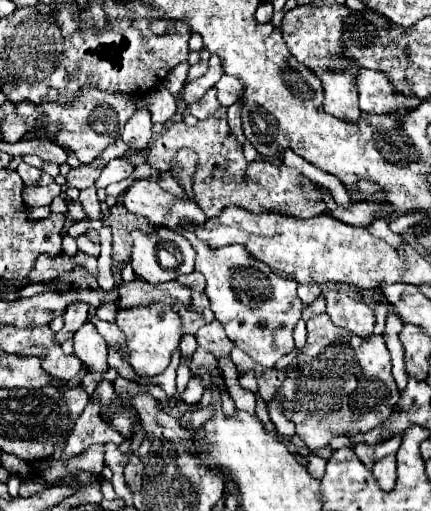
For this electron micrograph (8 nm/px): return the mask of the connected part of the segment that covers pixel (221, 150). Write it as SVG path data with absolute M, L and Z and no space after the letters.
M223 106L207 120L199 120L195 126L175 122L167 130L163 130L163 134L157 136L153 140L153 146L147 150L149 164L159 168L161 172L170 170L172 158L181 148L191 148L197 152L199 164L193 182L193 196L207 218L219 216L219 212L229 204L237 204L253 214L259 214L273 212L277 210L277 202L283 202L283 210L295 218L311 218L327 210L327 206L323 206L323 188L319 184L313 184L299 170L273 166L261 158L257 158L253 164L245 162L243 148L229 130L227 108Z

